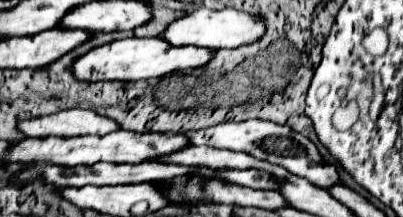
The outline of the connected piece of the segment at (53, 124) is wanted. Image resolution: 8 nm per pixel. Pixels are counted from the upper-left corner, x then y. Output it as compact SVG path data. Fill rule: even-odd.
M81 108L61 110L57 114L19 122L19 130L31 138L47 138L47 136L73 138L73 136L89 136L89 134L105 136L119 128L121 126L115 120Z

